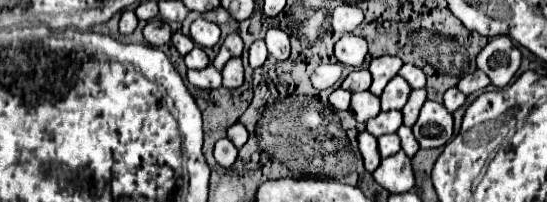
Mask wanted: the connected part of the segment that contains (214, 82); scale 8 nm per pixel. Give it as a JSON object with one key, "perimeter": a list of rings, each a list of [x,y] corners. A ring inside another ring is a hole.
{"perimeter":[[[208,65],[206,69],[200,69],[200,71],[188,71],[186,79],[194,87],[200,87],[200,89],[218,89],[222,85],[222,75],[212,65]]]}

